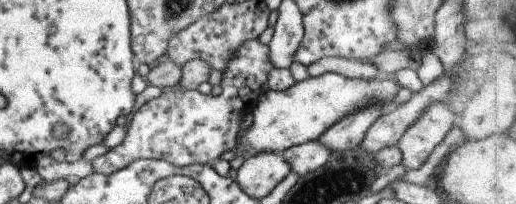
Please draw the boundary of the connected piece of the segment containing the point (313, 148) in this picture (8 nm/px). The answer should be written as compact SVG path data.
M317 141L291 146L282 153L283 158L289 162L291 172L299 176L321 168L331 156L331 150Z

